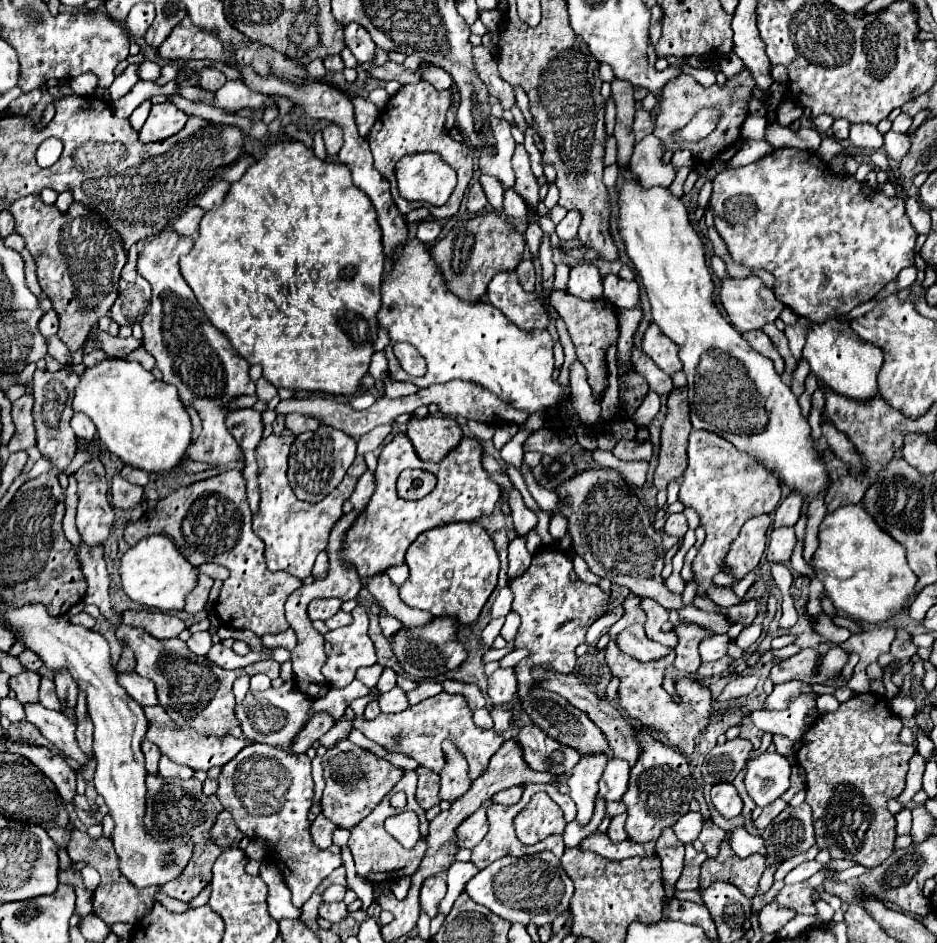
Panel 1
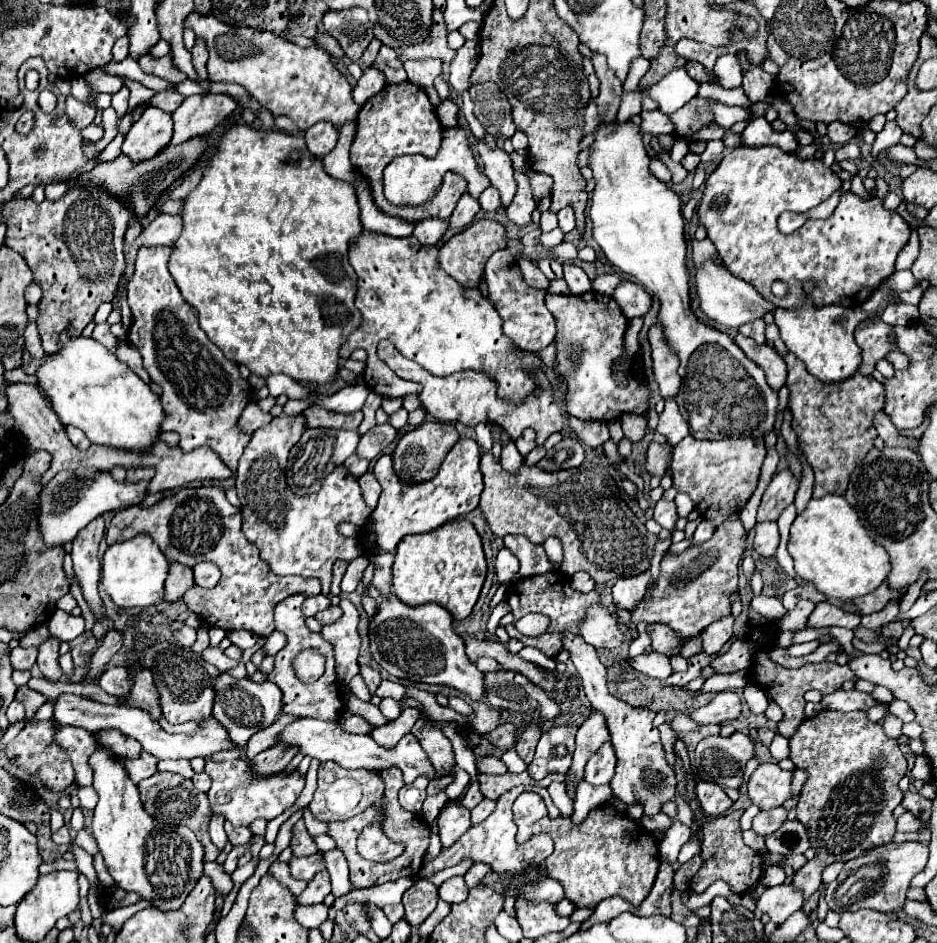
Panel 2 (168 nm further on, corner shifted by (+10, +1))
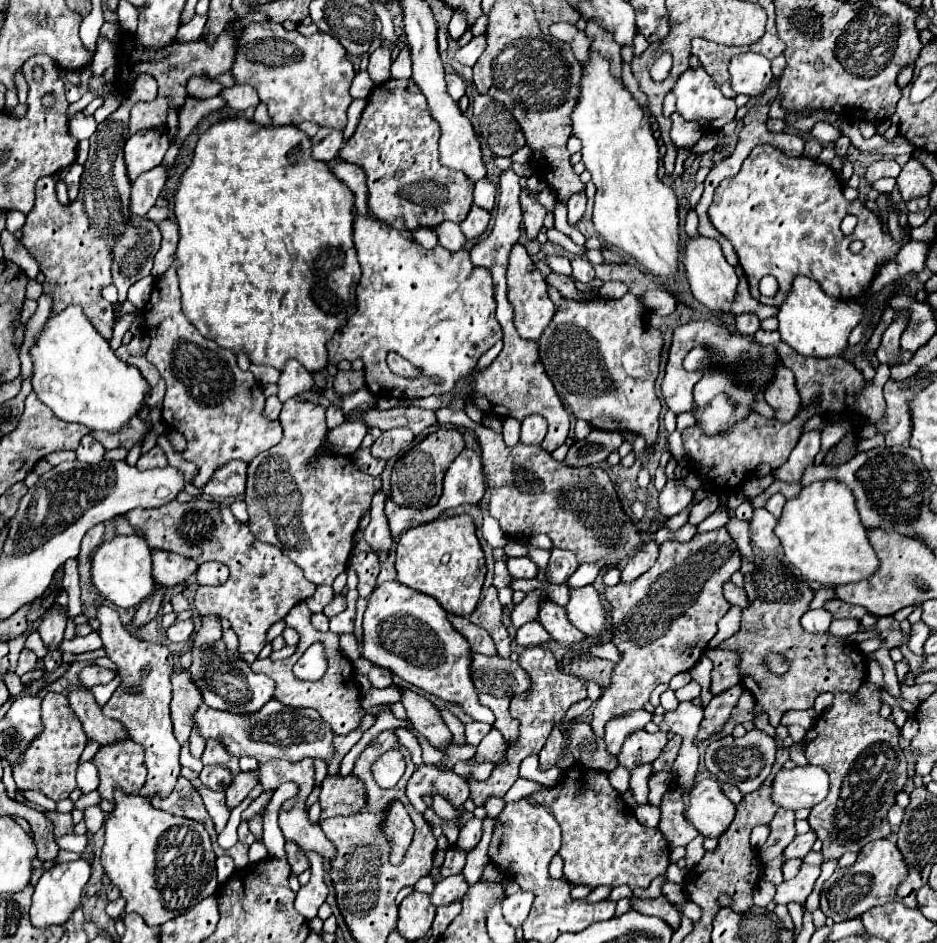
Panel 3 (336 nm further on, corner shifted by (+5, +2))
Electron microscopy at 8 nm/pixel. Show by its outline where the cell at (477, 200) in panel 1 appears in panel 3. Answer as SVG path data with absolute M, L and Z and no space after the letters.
M472 205L470 209L470 215L466 215L466 221L460 223L460 229L462 233L468 237L468 239L474 239L478 235L484 233L486 225L488 225L488 219L490 219L490 213L480 209L478 205Z

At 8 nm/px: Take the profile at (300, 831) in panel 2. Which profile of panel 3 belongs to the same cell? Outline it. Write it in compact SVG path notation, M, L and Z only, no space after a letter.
M286 841L286 855L288 855L288 863L292 867L292 873L300 875L302 871L310 869L310 861L302 853L302 849L296 845L296 841Z

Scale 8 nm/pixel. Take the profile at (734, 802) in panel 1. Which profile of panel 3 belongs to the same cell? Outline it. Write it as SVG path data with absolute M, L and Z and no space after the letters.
M704 779L690 793L688 821L704 835L718 837L736 815L736 805L724 795L718 781Z

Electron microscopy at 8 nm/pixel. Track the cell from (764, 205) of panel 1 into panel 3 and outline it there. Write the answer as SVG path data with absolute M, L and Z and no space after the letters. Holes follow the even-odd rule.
M756 145L750 155L746 157L746 161L742 163L742 169L738 175L724 179L716 191L714 191L714 201L708 209L708 217L712 221L712 225L732 243L740 267L746 273L748 285L750 285L750 293L756 301L766 303L766 305L774 305L780 307L786 299L786 295L792 289L792 281L798 275L806 275L810 279L814 279L816 283L820 283L822 291L834 299L858 299L862 295L868 293L878 269L882 265L886 265L888 261L892 261L898 251L902 249L902 245L906 241L910 241L910 225L902 227L904 231L904 239L902 241L894 241L890 231L884 229L884 223L880 221L880 217L868 209L864 203L856 201L848 201L842 193L842 183L838 179L838 175L824 163L818 163L814 159L808 157L788 157L784 155L780 149L774 149L770 145ZM846 213L854 213L858 217L858 225L854 229L852 235L844 235L840 229L842 217ZM860 239L864 243L864 249L860 253L850 253L848 245L850 241ZM764 275L772 275L778 279L778 285L782 287L782 297L762 297L758 291L758 281Z

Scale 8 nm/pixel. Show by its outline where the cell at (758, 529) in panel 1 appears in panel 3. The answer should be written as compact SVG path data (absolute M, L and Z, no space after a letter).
M720 527L716 531L696 533L688 543L666 541L660 545L658 561L650 571L628 585L618 583L616 587L606 587L606 599L612 605L612 643L620 649L622 659L612 671L610 687L602 691L602 697L594 707L594 719L590 727L598 737L604 737L604 725L610 721L610 717L622 717L622 713L642 709L650 701L650 693L656 685L668 683L676 673L688 671L694 663L698 663L708 647L708 641L716 633L716 623L730 609L730 603L722 595L722 587L726 581L730 581L732 573L740 571L740 559L742 555L728 529Z

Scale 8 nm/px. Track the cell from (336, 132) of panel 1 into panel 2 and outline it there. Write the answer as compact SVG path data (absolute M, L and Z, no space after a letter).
M319 122L305 132L307 148L313 156L323 158L325 154L329 154L335 148L337 136L339 136L339 132L329 122Z

